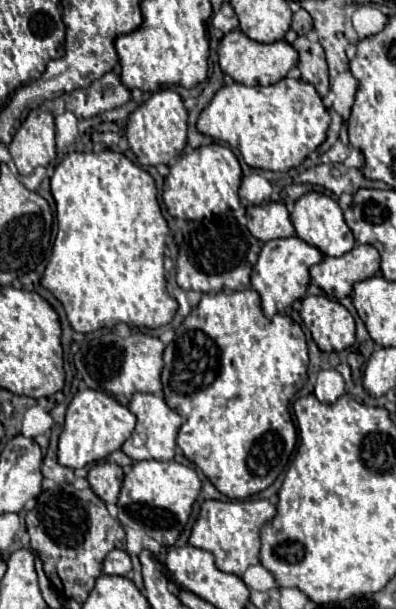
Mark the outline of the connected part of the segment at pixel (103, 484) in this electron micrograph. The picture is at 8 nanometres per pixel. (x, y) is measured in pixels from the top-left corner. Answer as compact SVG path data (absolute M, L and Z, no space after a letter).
M101 461L89 469L87 481L101 501L115 503L119 497L121 483L123 483L123 469L117 463Z

